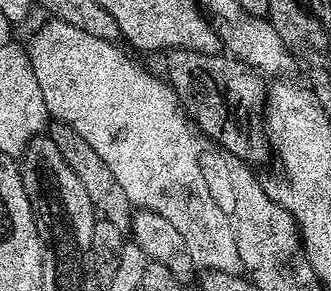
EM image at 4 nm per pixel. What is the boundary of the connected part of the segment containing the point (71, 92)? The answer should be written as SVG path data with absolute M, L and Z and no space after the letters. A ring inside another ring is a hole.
M49 17L47 21L37 28L32 43L27 43L26 49L49 115L55 121L74 128L74 132L78 132L78 136L82 136L82 140L102 156L106 168L114 172L114 180L122 184L122 192L126 192L133 207L156 212L174 224L197 267L204 266L205 271L218 273L237 273L241 264L238 244L234 244L234 232L228 217L210 196L210 188L206 188L205 171L200 170L200 154L196 151L197 135L180 99L176 97L176 91L163 77L155 78L150 71L131 62L119 50L121 47L117 43L98 40L98 36L90 36L90 32L82 32L82 28L66 24L61 18Z

